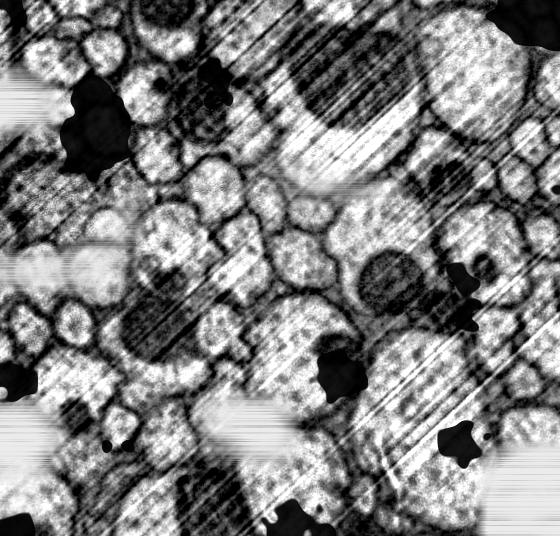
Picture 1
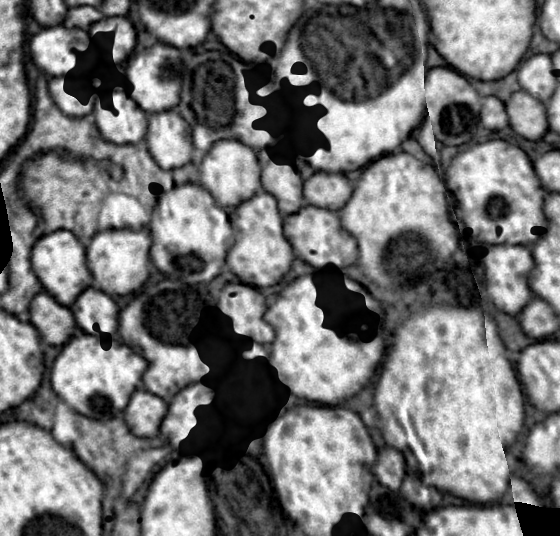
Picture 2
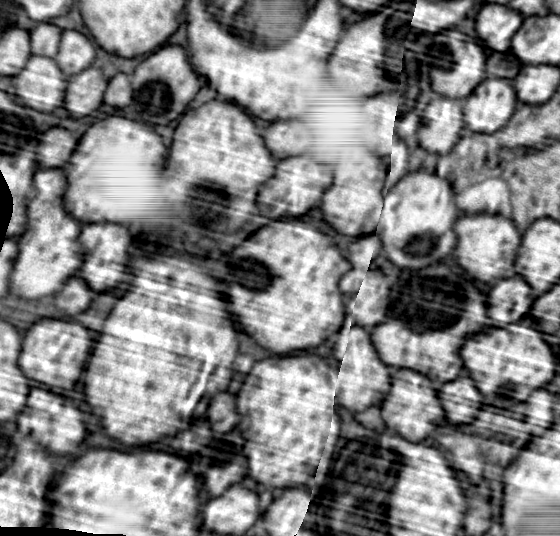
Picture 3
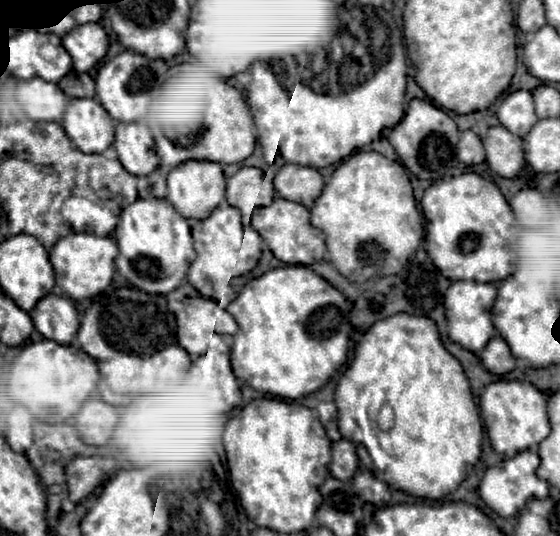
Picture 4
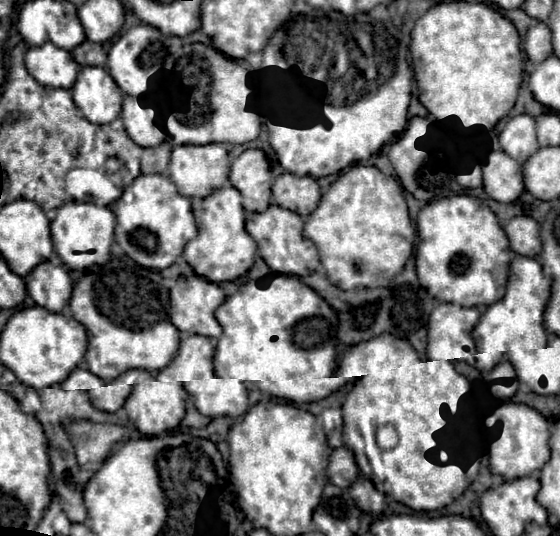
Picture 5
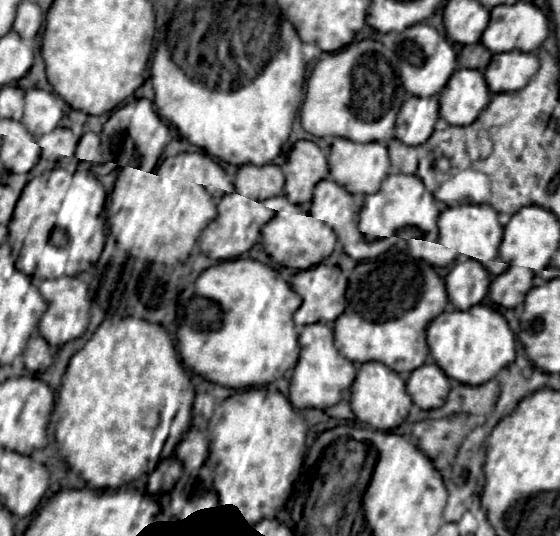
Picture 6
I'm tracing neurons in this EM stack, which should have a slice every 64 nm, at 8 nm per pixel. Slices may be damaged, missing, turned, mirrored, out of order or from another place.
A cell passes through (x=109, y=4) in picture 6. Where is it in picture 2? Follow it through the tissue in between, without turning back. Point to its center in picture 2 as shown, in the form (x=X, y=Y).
(x=481, y=2)

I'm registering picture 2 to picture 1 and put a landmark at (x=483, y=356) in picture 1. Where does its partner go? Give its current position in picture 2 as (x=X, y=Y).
(x=500, y=295)

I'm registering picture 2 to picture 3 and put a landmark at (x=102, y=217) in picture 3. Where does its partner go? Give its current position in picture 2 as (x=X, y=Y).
(x=508, y=239)

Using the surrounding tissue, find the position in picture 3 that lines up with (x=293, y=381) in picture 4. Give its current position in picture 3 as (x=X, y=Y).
(x=278, y=335)

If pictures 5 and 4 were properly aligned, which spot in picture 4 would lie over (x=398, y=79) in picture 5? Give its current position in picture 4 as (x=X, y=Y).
(x=394, y=62)

